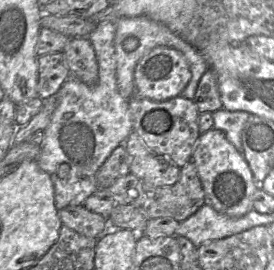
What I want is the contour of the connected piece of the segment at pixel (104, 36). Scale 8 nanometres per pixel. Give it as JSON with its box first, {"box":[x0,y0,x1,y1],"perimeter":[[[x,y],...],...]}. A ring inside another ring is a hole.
{"box":[37,16,209,211],"perimeter":[[[147,16],[120,17],[118,21],[105,21],[88,35],[99,68],[99,79],[95,85],[87,85],[77,77],[71,75],[63,84],[57,94],[57,106],[50,124],[43,132],[40,144],[40,154],[37,158],[38,165],[51,177],[54,185],[55,206],[60,211],[67,206],[84,205],[97,189],[96,174],[112,151],[123,144],[133,130],[130,100],[135,97],[134,70],[138,61],[153,48],[158,46],[172,47],[182,52],[189,63],[191,79],[182,91],[182,97],[194,99],[195,92],[201,76],[209,69],[209,65],[201,53],[185,39],[171,31],[166,25],[152,20]],[[129,37],[139,41],[138,47],[128,52],[123,43]]]}

